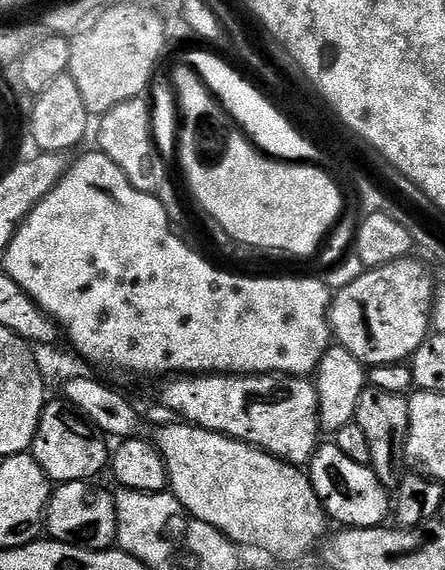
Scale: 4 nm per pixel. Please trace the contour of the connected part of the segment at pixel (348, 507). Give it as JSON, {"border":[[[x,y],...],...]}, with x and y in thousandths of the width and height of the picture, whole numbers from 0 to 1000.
{"border":[[[728,775],[717,781],[715,791],[697,809],[697,840],[710,865],[728,879],[730,893],[748,914],[766,912],[766,921],[793,926],[849,926],[865,918],[872,905],[872,863],[865,844],[845,833],[829,816],[796,811],[751,775]]]}

